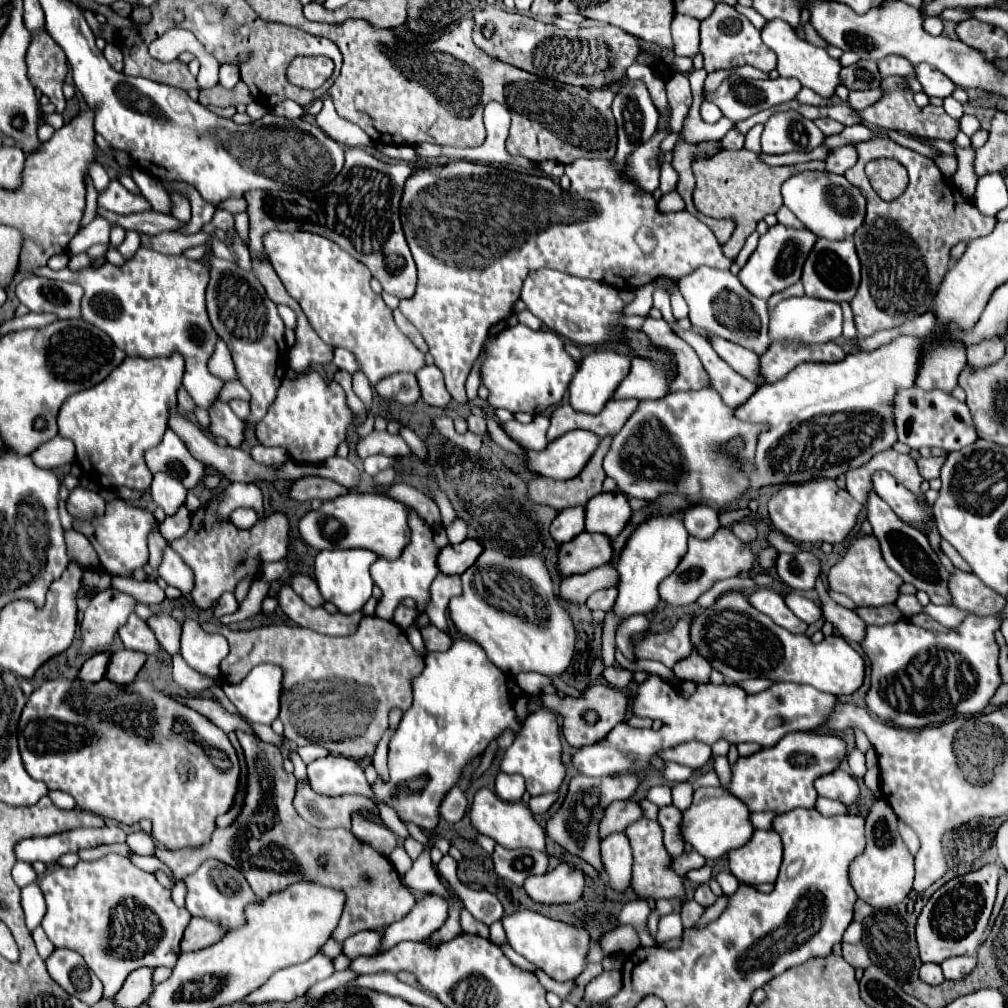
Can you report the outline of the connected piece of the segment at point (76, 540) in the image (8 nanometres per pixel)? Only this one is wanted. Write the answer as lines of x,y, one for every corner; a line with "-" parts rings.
66,531
66,543
68,543
70,555
74,555
86,569
94,571
98,567
98,555
84,535
76,531

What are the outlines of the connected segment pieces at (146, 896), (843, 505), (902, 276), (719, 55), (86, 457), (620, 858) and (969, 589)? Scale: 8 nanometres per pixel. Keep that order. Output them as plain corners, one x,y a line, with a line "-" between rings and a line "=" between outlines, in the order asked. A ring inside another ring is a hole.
108,853
98,861
78,861
78,865
72,869
60,867
58,871
40,877
38,885
46,899
46,915
42,919
42,929
46,931
54,947
74,949
84,957
86,965
102,981
106,999
112,999
120,991
126,977
140,967
174,967
182,933
190,923
192,915
186,911
186,907
174,905
170,889
164,889
156,881
154,873
146,873
134,867
122,855
=
834,479
782,485
768,503
772,525
798,543
842,543
858,523
864,509
866,507
860,505
848,491
840,489
=
890,137
852,145
858,151
858,161
854,167
850,167
850,171
844,173
844,177
862,191
868,205
864,225
854,233
862,263
862,283
850,305
854,311
858,339
866,339
882,329
898,327
926,313
932,307
932,299
948,271
950,249
958,241
972,241
992,233
996,219
980,215
978,209
958,193
956,187
946,185
938,165
932,159
898,145
-
880,157
900,161
910,175
906,191
894,201
880,199
864,175
864,165
=
720,1
712,15
700,23
700,51
704,55
704,69
708,73
740,65
752,65
762,71
772,71
776,67
776,55
762,43
760,31
744,15
736,13
734,7
726,5
724,1
=
182,355
156,357
156,359
138,359
126,357
120,367
116,367
98,387
70,395
58,415
58,435
72,439
76,445
76,459
84,471
98,487
120,489
128,487
132,491
146,491
152,481
152,473
146,467
144,453
156,447
162,441
168,421
168,407
176,403
176,389
182,383
184,359
=
624,831
602,839
602,861
608,875
608,885
616,891
624,891
632,879
632,851
=
954,567
950,573
948,591
952,597
952,607
974,613
978,617
998,617
1006,607
1004,595
998,595
994,589
986,587
978,575
972,575
970,571
962,571
958,567

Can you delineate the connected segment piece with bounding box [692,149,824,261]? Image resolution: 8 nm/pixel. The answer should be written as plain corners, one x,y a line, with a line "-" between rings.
720,149
712,159
697,159
692,163
694,177
696,177
696,189
694,189
694,205
700,213
710,217
730,217
736,221
736,231
732,239
722,245
724,255
734,261
740,249
744,247
750,233
756,231
758,221
762,221
768,213
778,213
778,209
784,205
780,187
782,183
792,177
806,171
824,171
824,161
808,161
798,165
782,165
772,167
762,161
762,157
754,151
740,149
740,151
726,151

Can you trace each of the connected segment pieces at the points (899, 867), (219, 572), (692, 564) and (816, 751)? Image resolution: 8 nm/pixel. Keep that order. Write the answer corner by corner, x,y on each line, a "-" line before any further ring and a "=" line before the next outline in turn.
878,799
866,815
866,849
850,865
850,881
858,897
872,907
886,909
898,905
912,889
914,881
914,859
908,853
898,833
898,817
892,807
=
216,489
212,499
208,499
192,513
190,531
186,531
186,535
178,539
166,541
168,547
174,547
174,551
194,571
196,587
190,597
198,609
208,609
226,591
234,593
244,577
258,579
260,565
268,561
280,561
286,555
286,547
288,547
290,523
284,513
264,515
252,529
240,529
230,519
220,519
218,503
222,497
224,491
=
720,527
716,531
716,535
708,541
700,541
700,539
690,537
688,539
688,553
678,563
674,573
660,583
660,597
674,607
690,605
702,593
706,593
716,581
736,577
740,573
750,573
754,563
756,563
756,553
752,551
752,545
738,539
728,527
=
798,731
784,735
774,747
760,749
758,753
750,757
740,757
738,763
732,767
732,783
728,792
736,795
742,803
746,801
746,807
750,811
772,811
772,813
786,813
796,807
810,809
816,805
818,793
814,791
814,781
822,775
828,775
830,771
836,771
840,761
846,757
846,741
830,731

